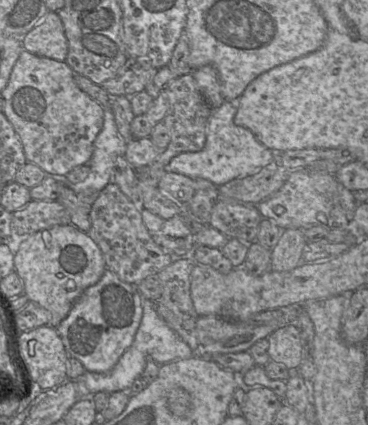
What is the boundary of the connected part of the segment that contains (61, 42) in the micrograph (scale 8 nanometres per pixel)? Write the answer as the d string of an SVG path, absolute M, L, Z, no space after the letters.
M48 11L43 19L24 35L22 46L31 54L65 61L68 41L58 13Z

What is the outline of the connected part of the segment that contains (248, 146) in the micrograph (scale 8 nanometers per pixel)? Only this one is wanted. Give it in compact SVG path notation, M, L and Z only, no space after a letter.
M226 100L220 107L212 109L204 148L199 152L177 155L165 167L165 172L181 174L194 180L207 179L219 187L233 179L251 176L268 165L276 153L261 144L249 129L234 123L236 103Z

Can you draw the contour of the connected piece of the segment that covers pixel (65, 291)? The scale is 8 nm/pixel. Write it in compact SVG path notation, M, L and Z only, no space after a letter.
M67 223L22 237L14 256L14 269L23 281L24 294L29 301L48 310L51 314L49 325L57 328L82 293L101 279L106 264L92 238Z

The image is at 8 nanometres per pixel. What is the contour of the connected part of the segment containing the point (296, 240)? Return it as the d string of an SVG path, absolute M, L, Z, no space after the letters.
M284 229L278 243L271 249L270 270L290 271L304 263L302 262L302 252L306 244L303 229Z

